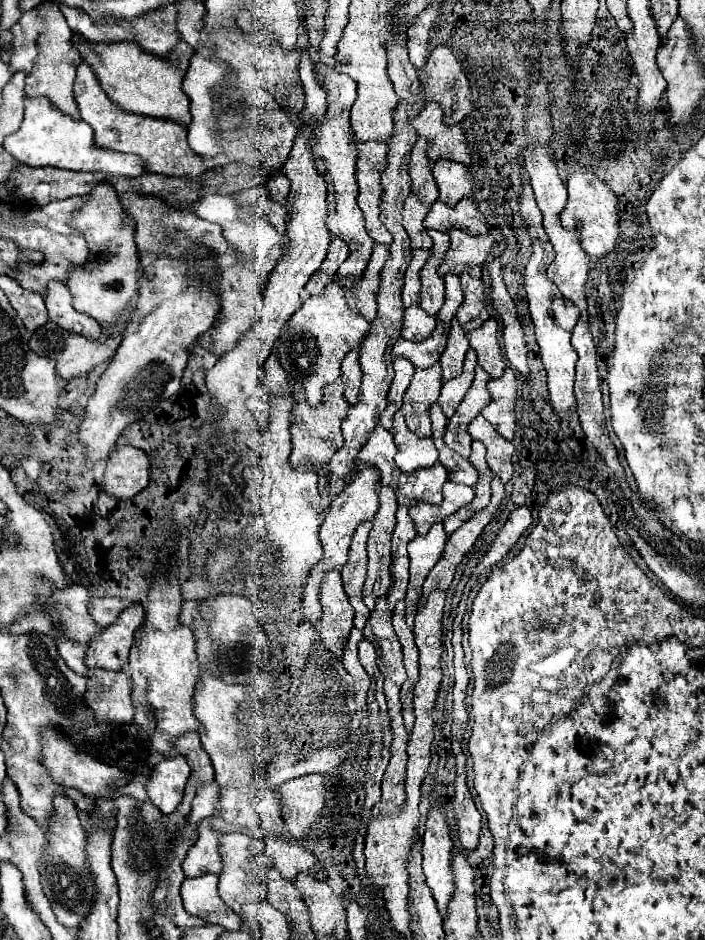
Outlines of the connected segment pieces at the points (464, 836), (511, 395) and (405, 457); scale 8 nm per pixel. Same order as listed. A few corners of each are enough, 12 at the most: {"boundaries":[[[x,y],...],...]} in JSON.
{"boundaries":[[[454,743],[456,781],[450,807],[458,841],[476,849],[480,813],[466,787],[466,757]],[[510,367],[490,379],[492,403],[482,415],[514,439],[516,375]],[[394,415],[396,465],[414,471],[438,463],[430,437],[420,439]]]}

